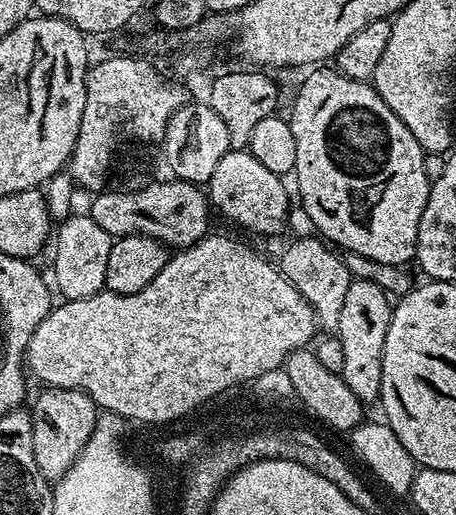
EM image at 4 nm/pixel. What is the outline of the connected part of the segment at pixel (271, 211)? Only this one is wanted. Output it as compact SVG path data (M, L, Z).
M230 149L225 156L221 156L217 169L213 171L209 183L209 201L229 221L255 234L279 234L286 228L287 213L291 210L287 186L283 182L286 181L280 175L269 172L261 160L254 158L250 149Z

